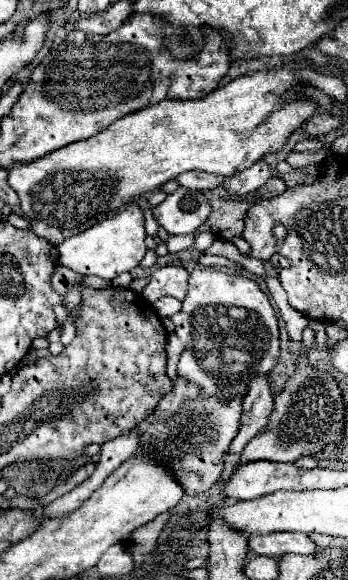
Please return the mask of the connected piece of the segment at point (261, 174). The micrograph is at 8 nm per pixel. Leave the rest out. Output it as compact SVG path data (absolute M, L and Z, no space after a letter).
M257 160L251 168L237 172L235 176L227 176L223 180L223 188L233 196L245 196L261 188L273 176L271 166L265 160Z

